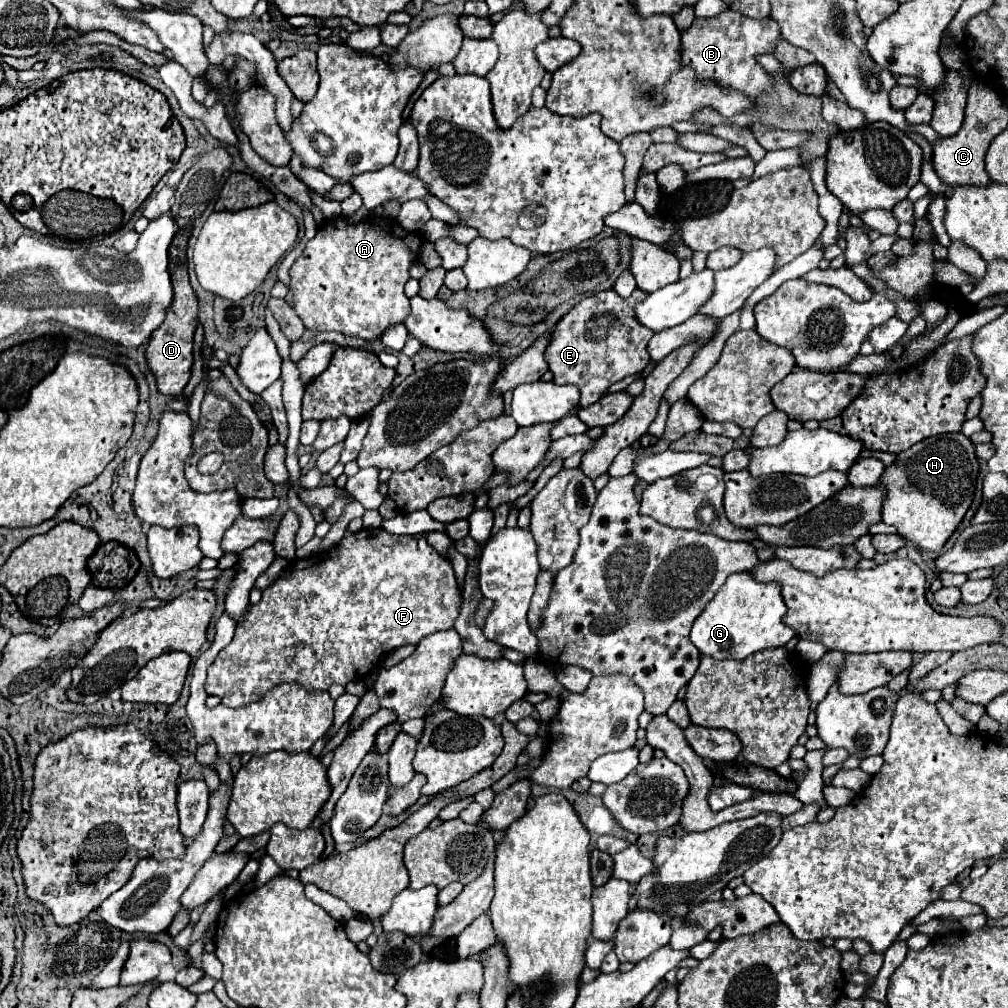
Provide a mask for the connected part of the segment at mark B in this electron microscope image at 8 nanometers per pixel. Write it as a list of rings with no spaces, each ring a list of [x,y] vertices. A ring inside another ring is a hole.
[[[728,9],[710,21],[696,19],[692,27],[682,33],[682,63],[692,65],[700,79],[714,79],[716,83],[734,87],[756,99],[772,85],[770,75],[756,63],[756,55],[772,53],[778,37],[780,27],[774,19],[758,21]]]

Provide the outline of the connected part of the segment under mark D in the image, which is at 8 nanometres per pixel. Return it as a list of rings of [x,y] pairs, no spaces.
[[[182,229],[170,243],[170,275],[174,287],[174,299],[166,311],[164,323],[152,333],[150,343],[146,347],[146,363],[152,375],[156,377],[158,391],[162,395],[178,397],[190,379],[190,369],[194,361],[194,331],[198,327],[198,299],[188,281],[188,263],[186,263],[186,243],[190,237],[190,229]]]

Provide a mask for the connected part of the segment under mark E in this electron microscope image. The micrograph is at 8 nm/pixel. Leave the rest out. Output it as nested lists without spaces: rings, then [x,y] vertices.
[[[612,289],[600,291],[582,299],[556,323],[546,349],[546,361],[554,373],[554,383],[572,383],[580,389],[580,407],[590,407],[608,393],[612,383],[642,373],[650,363],[646,345],[654,333],[642,327],[634,317],[634,307],[644,297],[646,293],[640,289],[636,289],[628,299],[618,297]]]

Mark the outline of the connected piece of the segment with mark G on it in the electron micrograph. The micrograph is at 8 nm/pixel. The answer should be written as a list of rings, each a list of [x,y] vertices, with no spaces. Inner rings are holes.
[[[746,571],[734,573],[726,579],[714,599],[696,617],[690,631],[690,639],[702,655],[740,661],[756,651],[784,647],[796,635],[794,629],[782,623],[784,613],[786,605],[776,583],[758,583]]]

